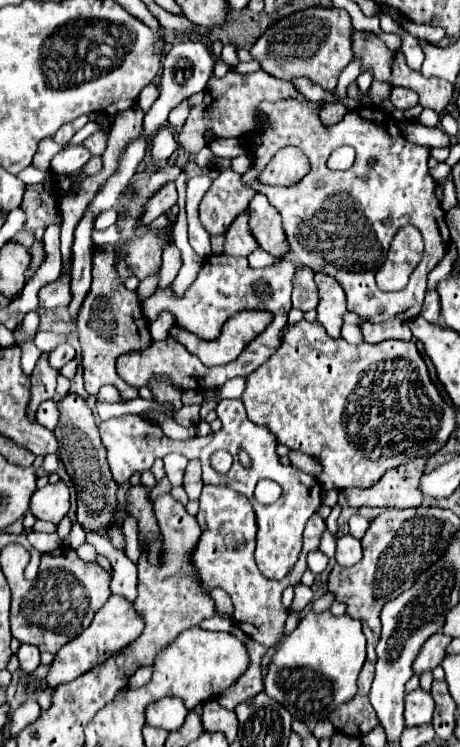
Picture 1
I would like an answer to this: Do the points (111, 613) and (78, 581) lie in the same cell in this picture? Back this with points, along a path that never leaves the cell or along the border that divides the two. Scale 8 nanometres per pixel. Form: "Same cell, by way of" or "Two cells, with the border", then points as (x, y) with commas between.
Two cells, with the border (65, 645), (69, 641), (76, 639), (91, 625), (97, 611), (100, 611), (101, 607), (105, 606), (105, 603), (108, 602), (112, 594)

